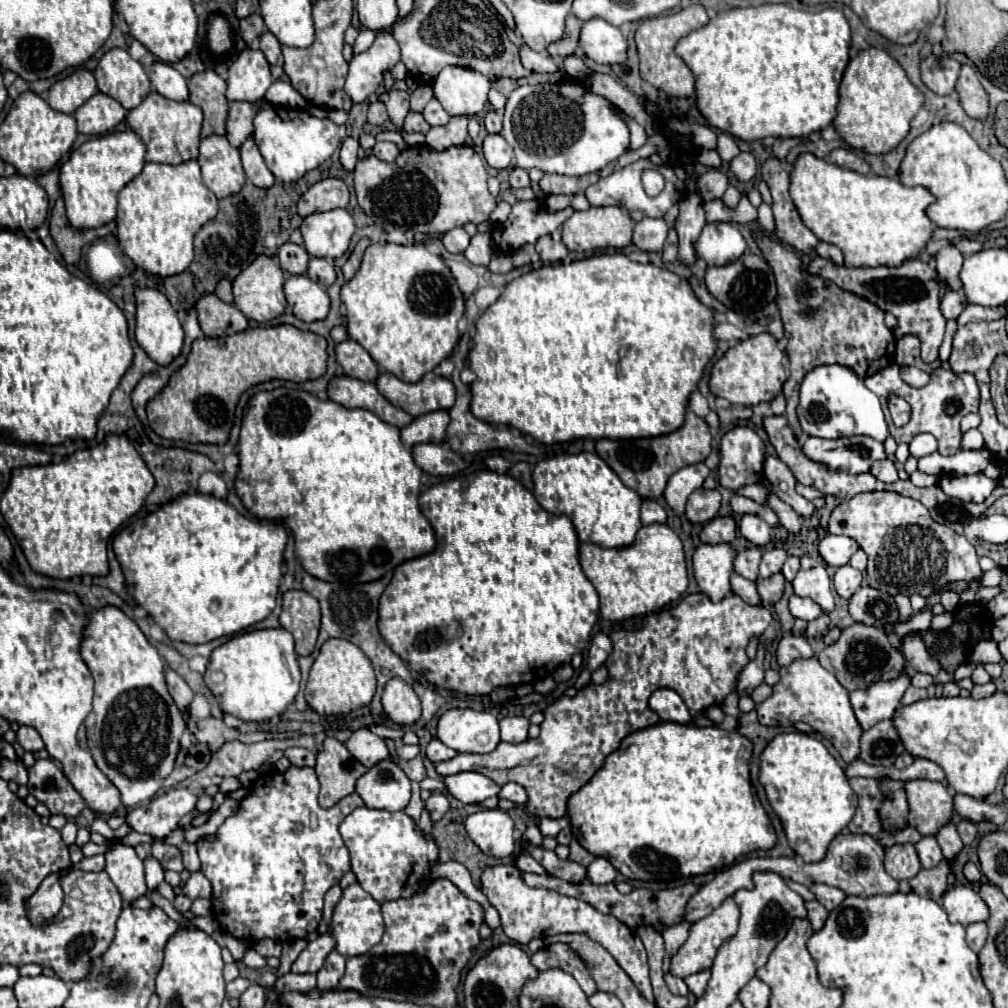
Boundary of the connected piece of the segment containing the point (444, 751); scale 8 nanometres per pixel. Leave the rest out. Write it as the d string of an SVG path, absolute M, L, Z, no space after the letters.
M433 738L433 740L429 742L429 746L427 746L425 754L427 754L427 758L429 758L431 762L443 762L443 760L453 758L457 752L455 752L455 750L451 750L449 746L445 746L441 740Z

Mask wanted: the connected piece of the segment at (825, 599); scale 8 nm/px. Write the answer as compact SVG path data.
M801 556L801 568L791 584L797 596L811 598L823 608L823 612L833 610L835 600L832 580L821 562L813 560L811 556Z

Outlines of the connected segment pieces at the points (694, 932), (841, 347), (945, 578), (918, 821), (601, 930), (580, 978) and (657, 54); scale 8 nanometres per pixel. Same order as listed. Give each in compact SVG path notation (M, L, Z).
M727 898L719 908L715 908L709 916L693 922L689 930L687 942L679 948L679 952L671 958L671 974L685 978L703 970L709 970L719 948L723 946L723 940L729 940L737 932L737 920L739 920L739 908L735 906L733 898Z
M761 230L753 232L753 238L771 264L777 280L777 306L783 308L783 324L787 338L787 358L789 358L789 378L783 386L787 398L787 420L793 426L797 438L801 436L799 420L795 408L799 404L799 386L807 372L817 366L839 364L851 368L857 376L867 378L895 362L895 334L885 326L885 312L875 308L869 300L855 296L853 292L843 292L835 282L823 276L811 274L795 250L787 250L771 234Z
M863 492L843 500L829 518L829 532L857 540L861 550L869 556L867 578L873 588L891 596L921 594L929 598L933 586L955 580L969 582L983 574L979 556L965 536L937 524L921 502L895 492Z
M909 780L905 784L909 800L909 824L923 836L933 836L955 816L953 794L943 782Z
M499 864L499 866L487 868L481 876L481 890L487 896L489 904L499 912L501 928L513 942L525 946L533 938L545 938L545 936L563 934L563 932L565 934L583 932L583 934L591 936L591 940L603 944L603 948L607 948L607 952L611 952L615 962L627 972L627 976L633 980L633 984L637 986L637 990L641 992L641 996L647 1002L655 1002L653 992L651 992L649 966L647 966L647 954L645 954L643 942L631 928L621 924L617 918L597 912L593 906L589 906L583 900L569 898L569 896L563 896L563 894L547 890L547 888L527 886L521 872L513 864Z
M549 944L549 946L541 948L539 952L535 952L531 956L531 964L539 972L545 972L547 968L561 968L577 980L577 984L583 988L583 992L587 996L597 992L597 984L591 978L591 972L587 970L583 960L567 944Z
M691 4L683 8L681 12L675 12L669 16L657 16L657 18L643 20L643 24L637 28L637 34L635 34L639 60L641 60L641 78L649 82L651 86L655 86L657 90L663 90L671 98L691 96L695 92L695 74L675 54L675 44L689 32L703 28L707 22L709 22L709 16L701 4Z

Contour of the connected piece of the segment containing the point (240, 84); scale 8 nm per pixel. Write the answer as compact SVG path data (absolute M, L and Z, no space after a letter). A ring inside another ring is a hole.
M243 50L229 68L227 100L259 102L273 84L271 68L261 50Z

